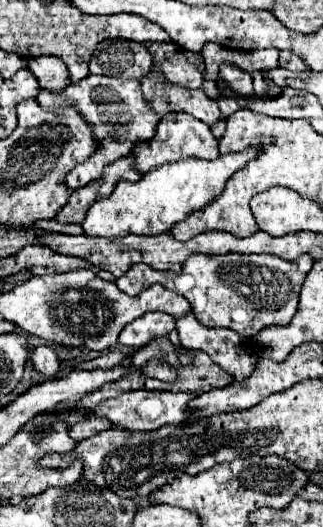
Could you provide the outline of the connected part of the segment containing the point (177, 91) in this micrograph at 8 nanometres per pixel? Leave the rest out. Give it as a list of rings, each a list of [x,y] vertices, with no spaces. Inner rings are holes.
[[[151,73],[141,83],[143,97],[149,101],[149,105],[155,109],[155,113],[167,113],[167,111],[183,111],[193,115],[195,119],[207,123],[213,127],[217,121],[225,119],[217,107],[217,101],[209,99],[201,89],[191,91],[181,85],[173,85],[163,79],[163,75]]]

